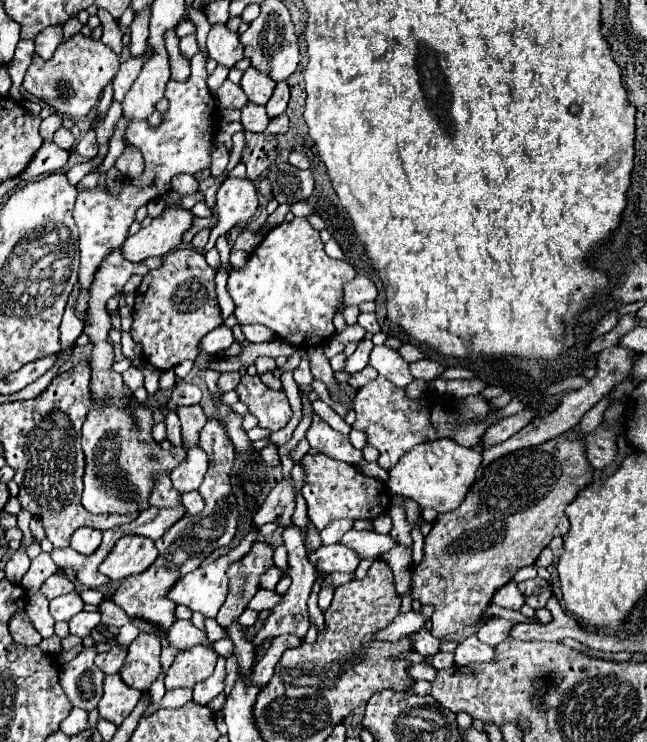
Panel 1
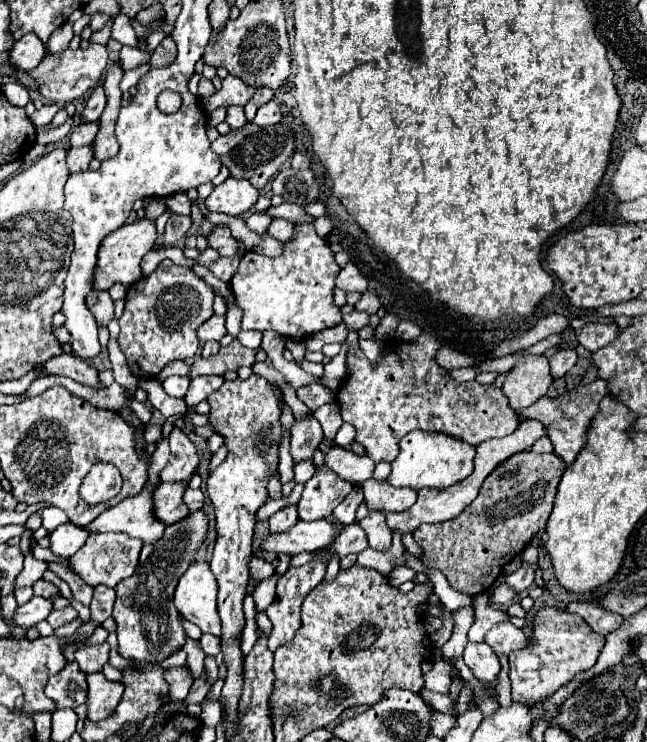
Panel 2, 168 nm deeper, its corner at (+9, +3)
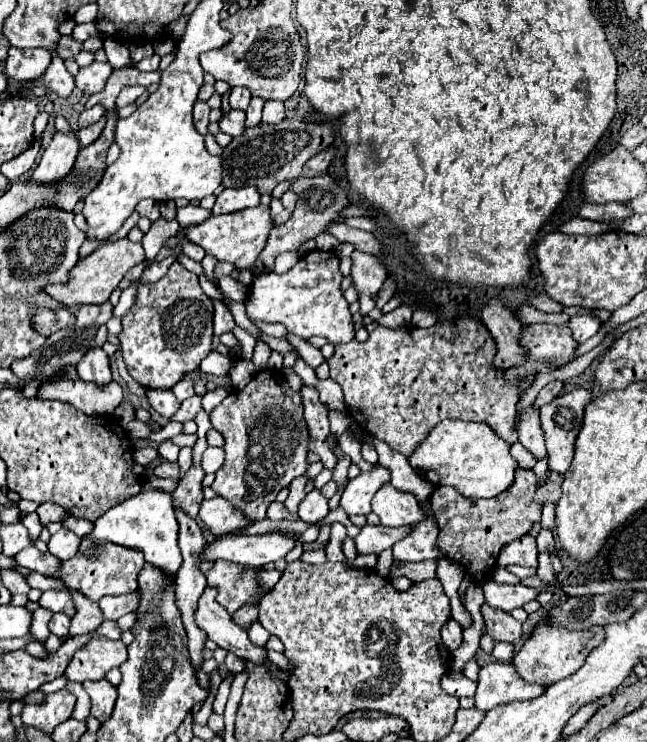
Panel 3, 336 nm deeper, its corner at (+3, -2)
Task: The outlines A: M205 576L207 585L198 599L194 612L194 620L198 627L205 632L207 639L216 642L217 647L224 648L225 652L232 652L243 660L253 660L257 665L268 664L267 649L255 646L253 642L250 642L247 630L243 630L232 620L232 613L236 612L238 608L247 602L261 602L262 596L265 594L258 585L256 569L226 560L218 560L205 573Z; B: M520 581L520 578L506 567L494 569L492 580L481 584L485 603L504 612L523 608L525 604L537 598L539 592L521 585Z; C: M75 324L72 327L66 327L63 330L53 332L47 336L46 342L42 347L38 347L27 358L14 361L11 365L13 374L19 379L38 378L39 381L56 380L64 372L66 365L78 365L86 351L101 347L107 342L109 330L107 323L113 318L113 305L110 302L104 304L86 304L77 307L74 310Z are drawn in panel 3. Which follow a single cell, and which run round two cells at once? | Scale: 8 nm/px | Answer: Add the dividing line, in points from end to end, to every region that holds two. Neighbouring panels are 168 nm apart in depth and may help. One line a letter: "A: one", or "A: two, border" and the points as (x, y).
A: two, border (207, 585), (211, 585), (217, 590), (216, 599), (231, 615)
B: two, border (492, 580), (506, 583), (520, 585)
C: one

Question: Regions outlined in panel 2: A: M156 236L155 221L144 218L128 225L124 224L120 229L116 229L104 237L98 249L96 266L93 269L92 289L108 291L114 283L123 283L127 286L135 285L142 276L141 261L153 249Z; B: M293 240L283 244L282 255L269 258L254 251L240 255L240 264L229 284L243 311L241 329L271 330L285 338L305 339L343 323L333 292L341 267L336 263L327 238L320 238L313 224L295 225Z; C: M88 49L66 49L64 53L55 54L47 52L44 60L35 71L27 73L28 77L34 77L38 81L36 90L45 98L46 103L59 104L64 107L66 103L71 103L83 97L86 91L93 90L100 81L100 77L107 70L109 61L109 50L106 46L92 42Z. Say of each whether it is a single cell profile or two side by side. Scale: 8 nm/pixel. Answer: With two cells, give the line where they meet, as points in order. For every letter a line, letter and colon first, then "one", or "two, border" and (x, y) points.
A: one
B: one
C: one

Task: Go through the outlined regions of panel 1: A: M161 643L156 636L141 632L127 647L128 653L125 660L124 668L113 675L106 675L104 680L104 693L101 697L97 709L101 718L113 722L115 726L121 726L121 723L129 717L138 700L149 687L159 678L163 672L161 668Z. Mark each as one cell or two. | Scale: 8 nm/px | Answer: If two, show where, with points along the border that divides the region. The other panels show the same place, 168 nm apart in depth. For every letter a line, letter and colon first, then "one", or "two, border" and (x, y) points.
A: two, border (119, 673), (126, 683), (131, 687), (135, 687), (143, 694)

